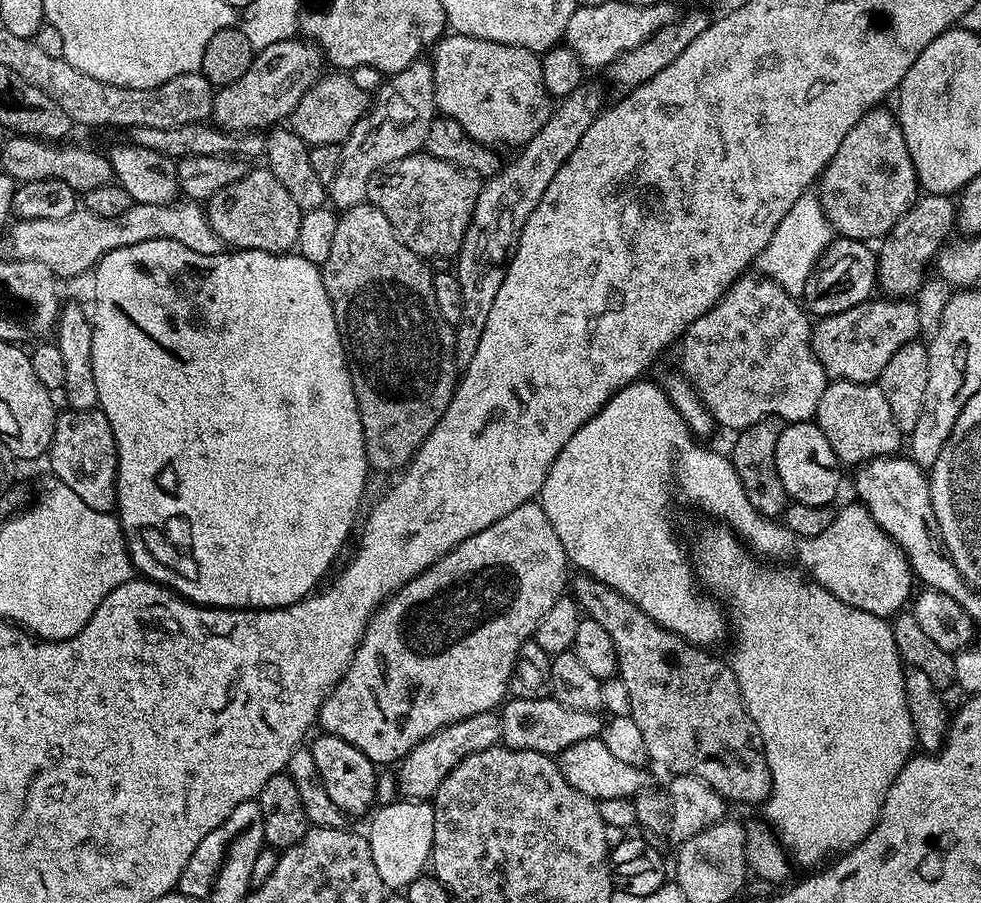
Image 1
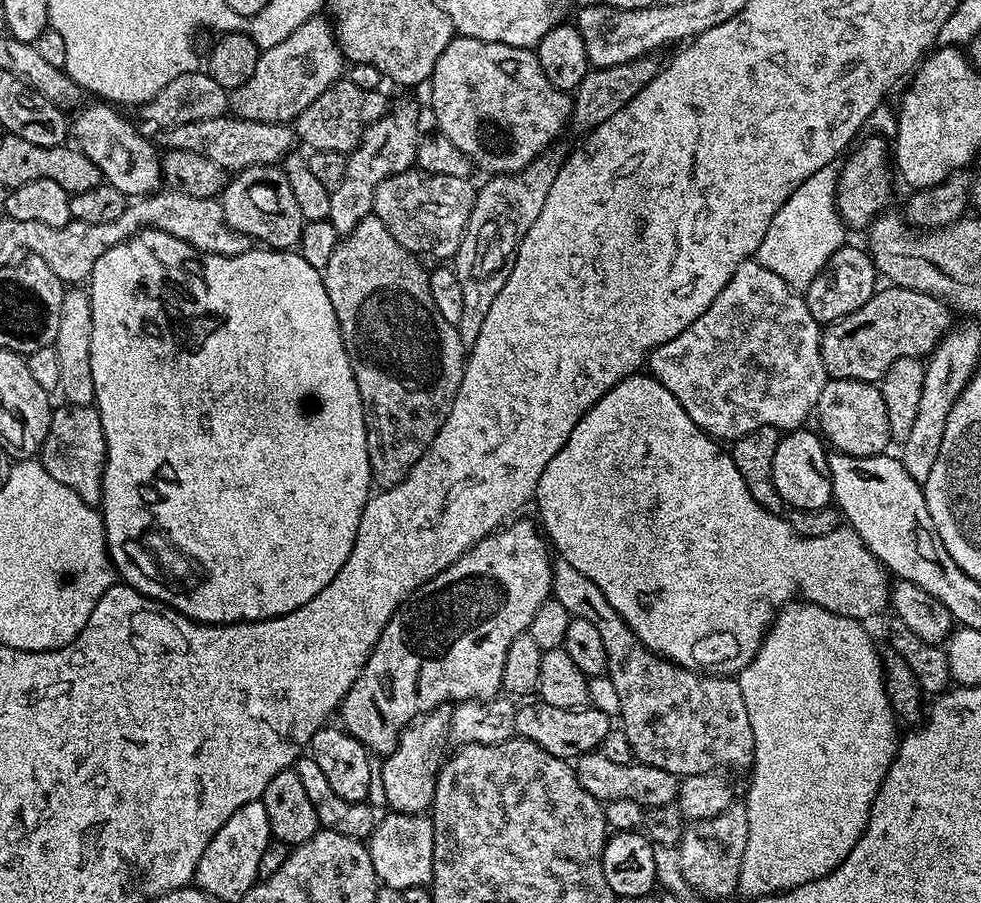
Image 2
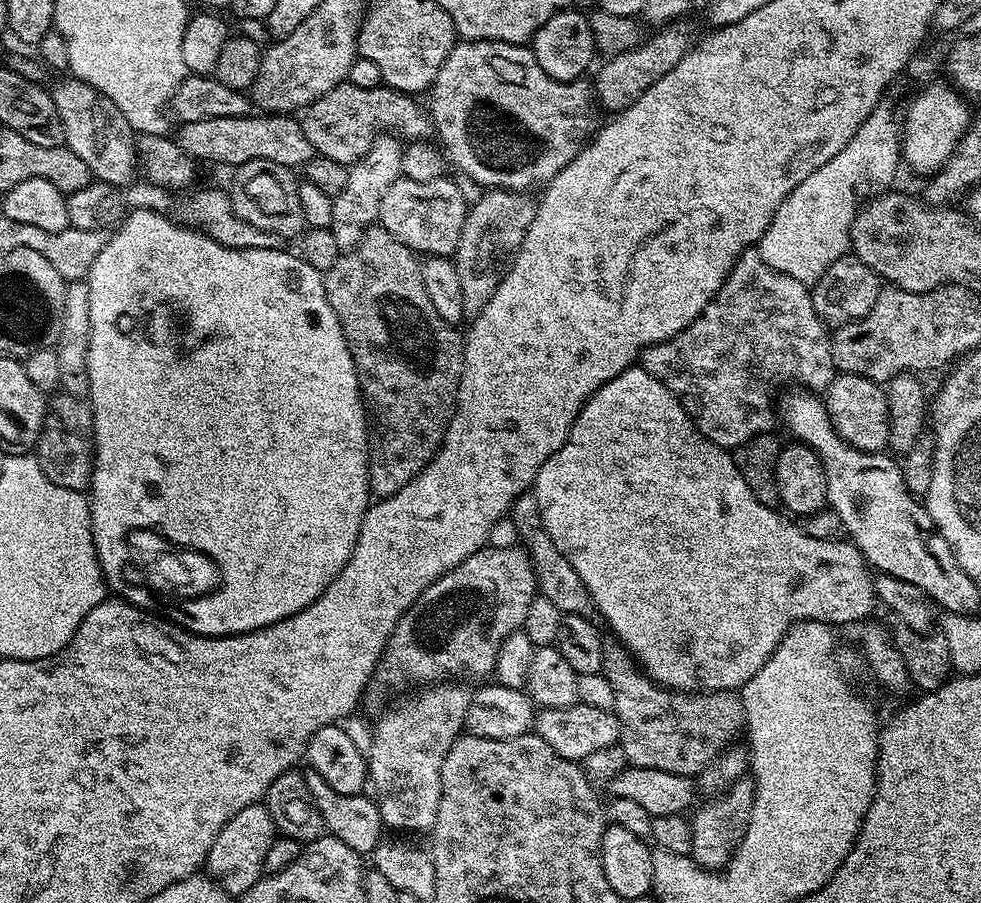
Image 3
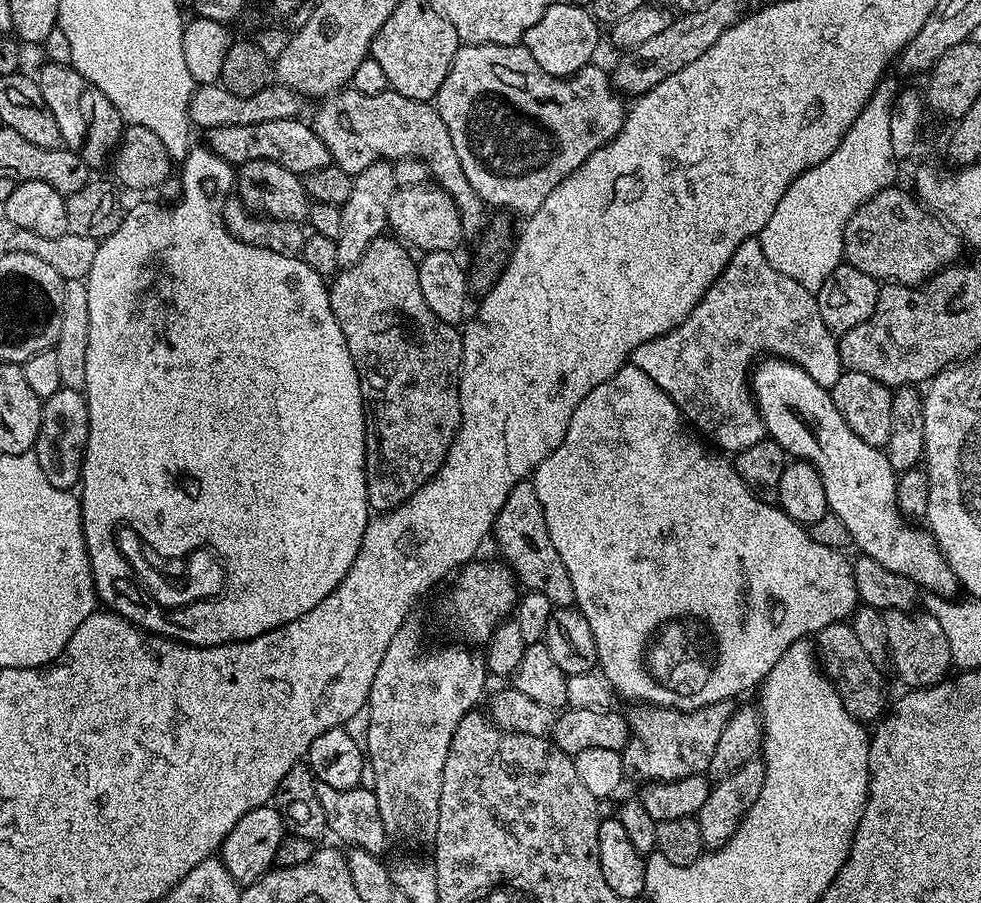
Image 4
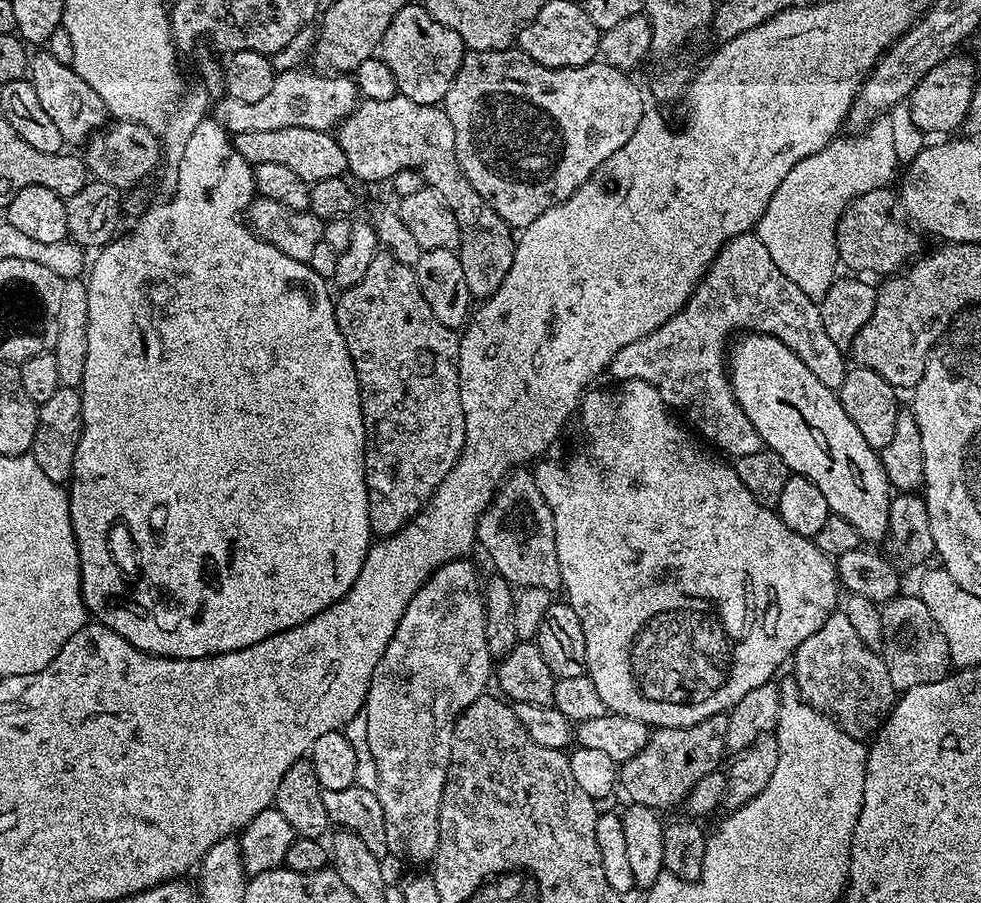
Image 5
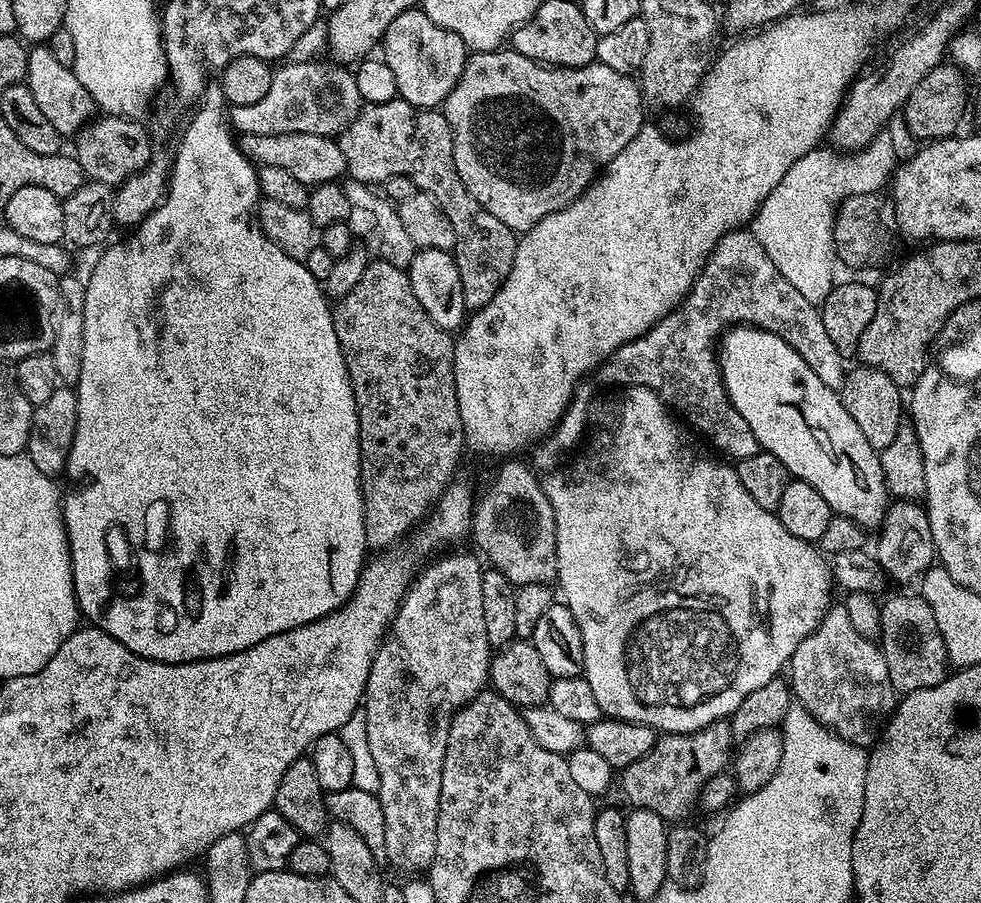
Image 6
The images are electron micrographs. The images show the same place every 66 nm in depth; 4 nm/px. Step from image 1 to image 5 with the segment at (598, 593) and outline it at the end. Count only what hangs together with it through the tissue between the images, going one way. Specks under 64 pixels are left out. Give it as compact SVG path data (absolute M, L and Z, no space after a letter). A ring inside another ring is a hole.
M513 470L508 473L503 484L496 490L488 504L487 510L480 515L476 527L476 538L479 547L484 547L486 555L492 559L495 575L506 578L513 589L544 588L553 594L559 593L564 587L562 570L558 566L558 550L554 538L554 514L552 508L546 506L546 498L542 498L542 490L538 490L536 477L528 470ZM721 714L706 718L694 726L655 729L649 735L646 746L642 746L642 750L638 750L638 754L634 754L634 758L619 765L618 784L624 787L625 794L629 796L627 799L633 804L650 806L657 810L665 810L664 808L670 807L671 804L679 805L688 797L690 790L698 782L698 778L706 778L706 774L715 772L721 767L720 759L726 756L724 743L726 742L727 725L727 715Z

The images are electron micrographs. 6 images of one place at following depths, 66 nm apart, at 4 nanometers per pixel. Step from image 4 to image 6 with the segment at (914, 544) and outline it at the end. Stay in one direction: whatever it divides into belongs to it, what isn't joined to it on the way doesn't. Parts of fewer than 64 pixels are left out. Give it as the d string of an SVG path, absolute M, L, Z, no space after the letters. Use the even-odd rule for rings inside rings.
M732 326L723 333L718 344L718 371L734 410L742 414L761 449L774 454L786 466L789 477L814 486L832 506L835 515L850 518L861 526L879 525L890 503L880 457L877 449L866 442L854 418L850 418L850 410L846 410L837 389L826 386L782 338L755 326Z

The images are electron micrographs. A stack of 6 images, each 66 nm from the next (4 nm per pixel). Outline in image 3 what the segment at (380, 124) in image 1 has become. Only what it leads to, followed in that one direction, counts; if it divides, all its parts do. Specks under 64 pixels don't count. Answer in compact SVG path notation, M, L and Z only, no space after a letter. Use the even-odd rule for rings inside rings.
M391 134L377 136L368 153L357 164L349 167L346 190L332 197L334 218L331 230L341 253L351 252L356 248L366 230L379 221L382 198L386 198L386 190L390 190L390 186L394 186L394 182L401 179L403 153L404 144L397 137Z

